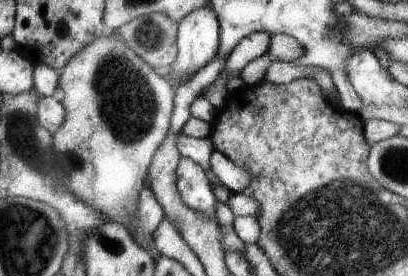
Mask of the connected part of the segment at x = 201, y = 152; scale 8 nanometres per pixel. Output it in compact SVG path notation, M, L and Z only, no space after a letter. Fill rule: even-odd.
M179 133L177 136L177 150L181 156L189 157L195 160L197 164L203 166L203 170L207 172L207 178L212 186L221 186L222 182L215 176L215 172L211 170L209 164L211 152L215 146L211 142L211 138L191 138L185 134Z

